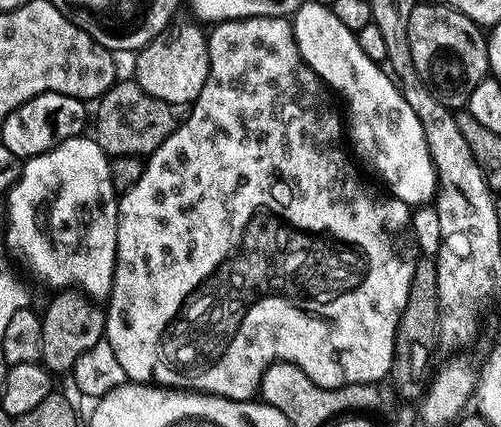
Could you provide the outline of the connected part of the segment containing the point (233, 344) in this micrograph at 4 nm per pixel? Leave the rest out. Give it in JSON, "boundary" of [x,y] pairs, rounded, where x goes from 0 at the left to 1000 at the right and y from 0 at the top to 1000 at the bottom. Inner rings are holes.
{"boundary":[[[573,40],[463,42],[455,52],[433,52],[415,80],[415,129],[419,150],[411,197],[403,197],[403,215],[395,215],[389,239],[381,241],[375,279],[369,286],[365,279],[347,311],[331,319],[305,361],[293,363],[275,431],[246,447],[236,464],[232,625],[224,686],[212,700],[208,792],[220,815],[228,815],[228,834],[236,834],[244,871],[251,871],[259,895],[423,923],[429,932],[455,932],[463,941],[505,939],[525,874],[549,845],[593,855],[629,899],[651,911],[675,911],[687,902],[735,904],[764,885],[768,892],[782,871],[794,759],[810,721],[818,656],[834,611],[834,578],[818,555],[824,494],[802,468],[784,464],[780,452],[749,445],[739,429],[727,426],[725,412],[711,400],[713,382],[695,379],[691,351],[687,363],[685,347],[669,342],[669,333],[683,323],[681,269],[679,276],[671,269],[655,232],[657,213],[639,180],[603,141],[583,82],[583,54]],[[479,529],[559,529],[559,539],[575,539],[575,529],[583,529],[583,567],[575,567],[575,585],[559,585],[567,604],[551,595],[551,614],[439,614],[439,604],[471,576]],[[639,539],[663,539],[663,548],[711,557],[733,604],[647,604],[647,548],[639,548]]]}

